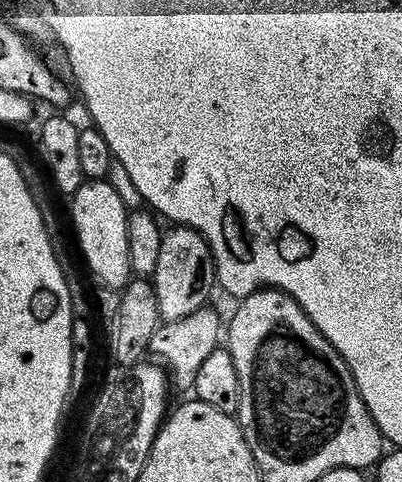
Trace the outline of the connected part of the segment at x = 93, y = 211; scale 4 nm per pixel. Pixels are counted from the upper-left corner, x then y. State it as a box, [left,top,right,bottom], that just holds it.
[69,180,132,289]

